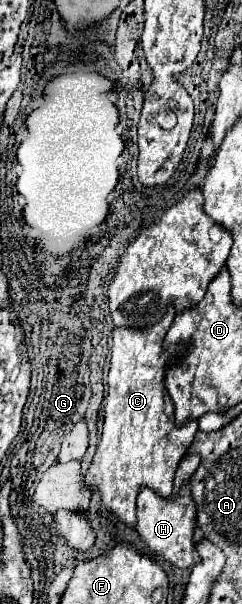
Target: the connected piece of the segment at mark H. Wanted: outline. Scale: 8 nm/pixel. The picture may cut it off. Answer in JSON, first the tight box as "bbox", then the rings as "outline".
{"bbox":[137,484,199,568],"outline":[[[189,484],[183,486],[181,496],[171,500],[163,500],[161,496],[155,496],[153,490],[143,488],[137,496],[137,532],[141,540],[149,546],[149,550],[169,564],[177,568],[191,568],[199,564],[199,554],[193,546],[193,528],[195,528],[195,502],[189,492]]]}

